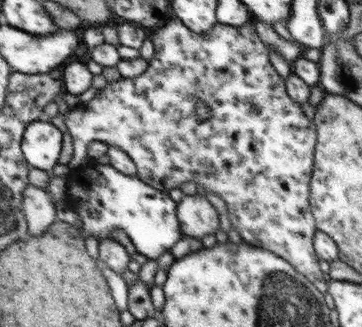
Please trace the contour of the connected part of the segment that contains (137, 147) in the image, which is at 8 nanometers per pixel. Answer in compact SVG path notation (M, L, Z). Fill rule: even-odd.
M176 17L168 20L166 25L157 28L156 32L151 36L155 54L149 66L140 77L122 78L122 80L108 82L104 89L97 91L97 95L86 103L79 105L68 111L68 115L63 115L64 123L74 141L74 156L67 164L71 170L83 168L88 162L89 145L93 141L101 141L109 147L118 147L135 162L137 167L137 176L142 181L149 183L156 189L169 192L170 189L179 188L186 181L194 181L198 185L202 185L205 193L216 194L226 202L228 208L228 217L233 229L236 229L244 242L267 249L269 252L275 253L289 261L302 275L305 275L314 285L314 287L324 293L327 291L329 282L327 275L320 270L318 264L319 257L316 255L313 246L313 237L317 232L316 223L312 216L309 195L310 180L314 165L314 149L317 143L317 132L314 121L308 119L301 109L301 104L294 102L286 93L283 77L275 70L269 58L269 49L257 34L254 21L248 21L240 27L224 25L217 23L212 29L204 34L194 32L186 26L181 19ZM206 103L210 107L210 119L204 122L198 120L196 116L196 104Z

